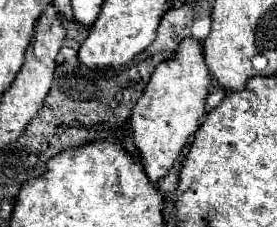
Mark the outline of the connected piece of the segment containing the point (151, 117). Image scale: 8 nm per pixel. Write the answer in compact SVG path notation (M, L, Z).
M192 36L180 42L176 54L170 60L160 62L154 68L150 82L130 116L134 142L142 154L144 170L152 182L158 182L162 176L168 174L168 170L180 156L188 136L192 136L198 130L200 120L206 114L204 106L210 84L212 78L204 64L202 44Z

